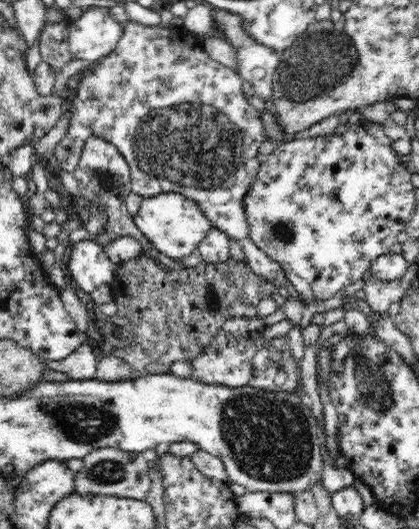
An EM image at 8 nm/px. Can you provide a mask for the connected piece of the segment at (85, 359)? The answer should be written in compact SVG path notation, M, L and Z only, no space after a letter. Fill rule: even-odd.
M85 343L78 347L68 358L62 360L42 359L45 368L68 375L70 379L88 380L96 376L98 358L92 353L92 348Z

